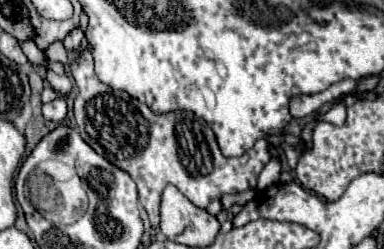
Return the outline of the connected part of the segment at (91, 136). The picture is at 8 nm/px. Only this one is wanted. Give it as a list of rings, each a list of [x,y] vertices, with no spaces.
[[[84,50],[74,62],[72,62],[72,76],[78,86],[78,96],[74,100],[74,118],[78,124],[80,136],[106,160],[116,164],[118,168],[126,170],[134,182],[138,184],[140,204],[150,216],[152,226],[158,226],[160,222],[160,194],[166,184],[174,184],[180,188],[180,192],[198,208],[206,208],[212,200],[222,198],[224,194],[236,194],[250,188],[256,188],[256,180],[260,170],[268,164],[268,144],[266,140],[258,140],[248,152],[244,152],[238,158],[224,158],[212,128],[206,124],[206,120],[198,118],[192,112],[168,112],[168,114],[156,114],[146,104],[138,102],[136,98],[128,96],[126,92],[114,90],[106,84],[102,84],[94,74],[94,62],[90,50]]]

